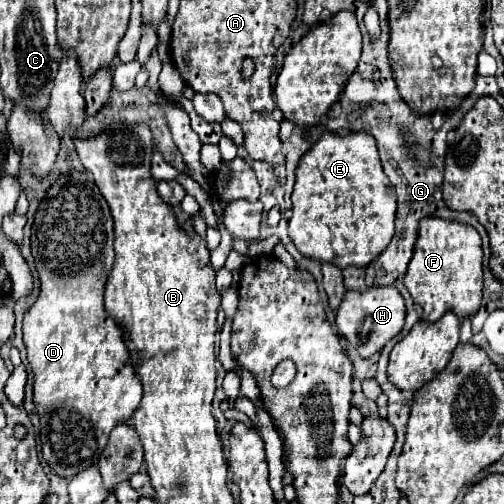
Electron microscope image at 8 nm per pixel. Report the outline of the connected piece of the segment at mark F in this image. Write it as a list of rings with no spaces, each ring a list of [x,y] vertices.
[[[433,216],[421,218],[405,286],[423,308],[423,320],[427,322],[439,320],[445,310],[453,310],[459,318],[475,314],[483,292],[483,248],[479,232],[465,222],[447,222]]]

